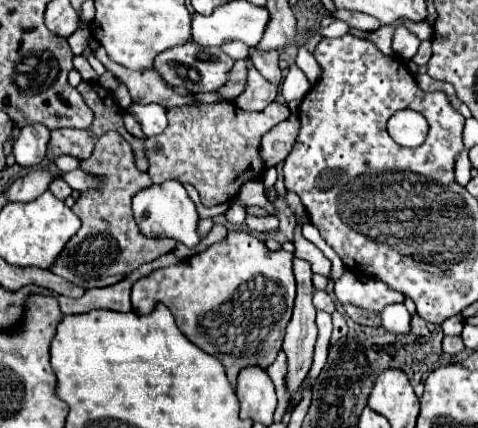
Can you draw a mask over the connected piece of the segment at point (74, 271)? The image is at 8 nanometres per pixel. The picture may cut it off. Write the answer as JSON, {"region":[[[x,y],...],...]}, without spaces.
{"region":[[[107,132],[99,138],[93,154],[89,160],[81,162],[79,166],[87,174],[101,178],[101,190],[85,190],[79,194],[73,212],[81,218],[83,226],[79,232],[69,240],[61,256],[57,258],[55,266],[51,268],[53,274],[81,286],[81,288],[103,288],[113,286],[127,278],[135,268],[145,262],[153,262],[155,258],[175,250],[173,240],[165,238],[145,238],[139,234],[139,228],[133,220],[131,200],[141,188],[149,188],[151,178],[145,172],[135,168],[131,146],[117,134]]]}

